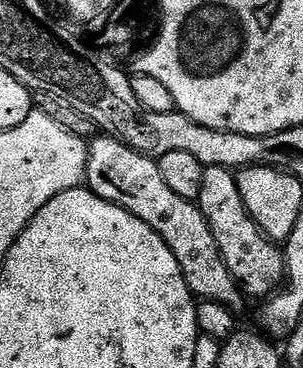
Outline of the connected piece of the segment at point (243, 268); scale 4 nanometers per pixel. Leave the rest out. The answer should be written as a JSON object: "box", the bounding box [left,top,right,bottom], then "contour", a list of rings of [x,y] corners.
{"box":[197,167,285,299],"contour":[[[206,167],[205,179],[201,179],[201,195],[197,202],[199,210],[205,215],[205,223],[209,223],[209,231],[213,231],[213,239],[217,239],[217,247],[223,256],[223,262],[239,282],[239,288],[248,298],[266,299],[282,286],[285,280],[283,272],[283,251],[276,242],[255,226],[255,220],[248,215],[241,199],[241,191],[237,191],[236,174],[221,167]]]}

